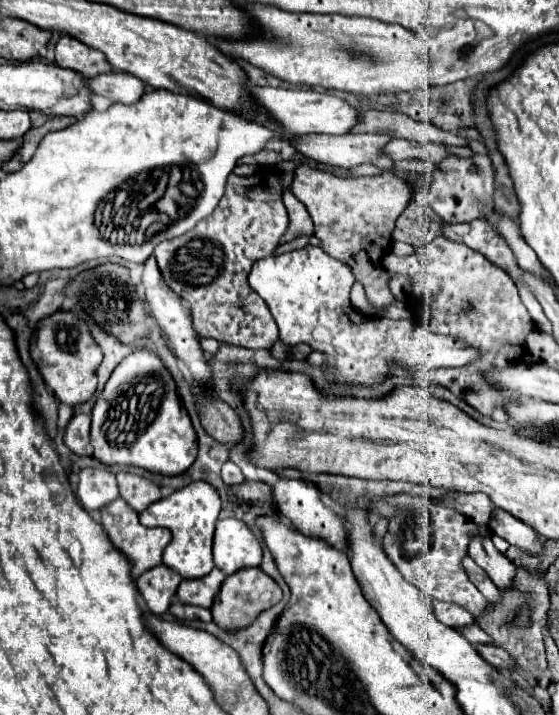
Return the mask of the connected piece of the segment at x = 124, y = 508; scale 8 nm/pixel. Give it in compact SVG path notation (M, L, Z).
M121 497L115 499L115 503L107 503L107 507L103 507L103 511L99 511L99 513L101 513L101 525L107 531L111 543L129 559L129 563L133 563L133 567L131 567L133 579L137 579L143 571L149 571L151 567L155 567L155 565L161 563L163 549L171 541L171 531L143 527L139 523L137 511L133 511Z

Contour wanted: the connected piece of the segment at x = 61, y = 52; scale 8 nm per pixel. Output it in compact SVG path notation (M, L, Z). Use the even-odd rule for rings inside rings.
M61 35L61 39L57 41L55 61L59 67L81 73L85 79L109 71L109 63L103 53L91 47L83 47L83 43L75 43L75 39L71 39L69 35Z

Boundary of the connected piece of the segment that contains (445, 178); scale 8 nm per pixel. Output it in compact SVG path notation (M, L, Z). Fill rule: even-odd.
M475 153L471 159L449 157L433 175L435 183L427 189L427 201L445 223L469 223L475 219L485 219L493 211L495 167L487 155Z

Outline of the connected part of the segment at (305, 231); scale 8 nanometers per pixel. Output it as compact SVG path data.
M285 191L283 201L285 201L285 207L287 207L287 211L289 211L289 229L287 229L285 235L281 237L279 245L289 243L289 241L293 241L293 239L297 239L297 237L303 237L303 235L309 237L309 235L313 233L313 221L311 221L311 217L309 217L305 205L299 203L299 201L293 197L291 191Z

